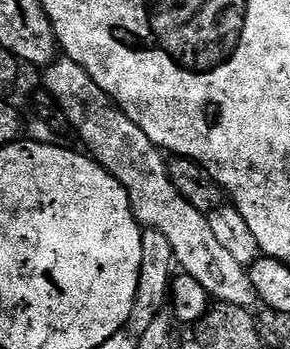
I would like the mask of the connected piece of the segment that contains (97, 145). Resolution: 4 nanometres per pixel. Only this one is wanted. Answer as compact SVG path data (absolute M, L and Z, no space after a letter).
M59 57L42 75L42 86L65 113L70 130L79 134L86 154L125 189L140 227L163 233L172 245L178 270L193 277L193 281L204 287L212 300L254 308L257 296L248 268L238 263L217 242L213 229L209 229L207 215L189 205L189 201L185 201L185 197L181 197L177 189L173 189L164 152L153 141L149 141L149 137L145 137L145 133L141 133L141 129L133 125L133 121L129 121L126 113L115 106L114 101L103 92L101 85L97 85L97 81L93 81L93 77L89 77L89 73L81 69L81 65L69 58Z

